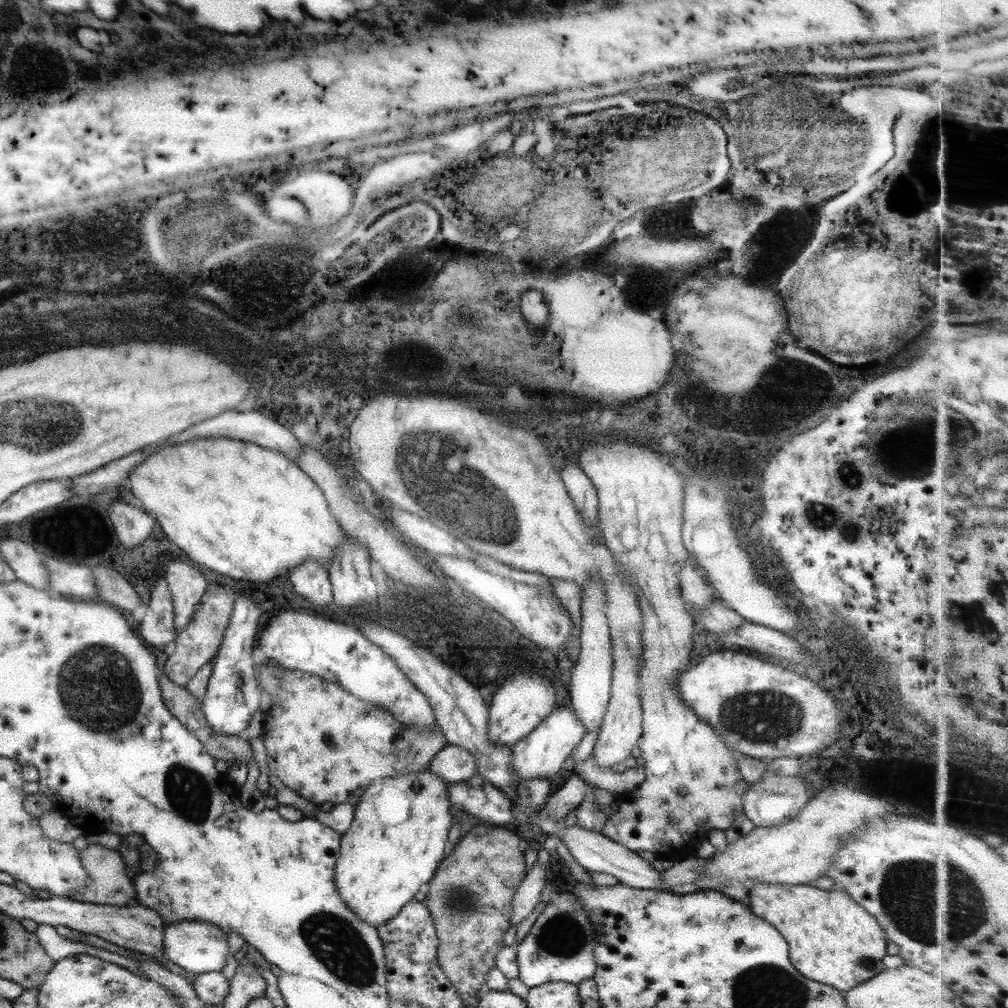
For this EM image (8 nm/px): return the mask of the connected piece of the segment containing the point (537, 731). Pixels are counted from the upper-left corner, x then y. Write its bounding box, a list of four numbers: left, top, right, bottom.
[511,706,585,784]

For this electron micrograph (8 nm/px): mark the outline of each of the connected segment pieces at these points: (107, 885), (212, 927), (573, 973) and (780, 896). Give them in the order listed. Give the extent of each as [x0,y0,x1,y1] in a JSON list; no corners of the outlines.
[[72,843,136,907],[162,921,230,974],[516,893,596,988],[749,882,886,993]]

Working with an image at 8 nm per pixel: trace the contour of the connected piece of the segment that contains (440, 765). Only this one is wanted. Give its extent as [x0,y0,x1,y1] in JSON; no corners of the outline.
[428,745,477,784]

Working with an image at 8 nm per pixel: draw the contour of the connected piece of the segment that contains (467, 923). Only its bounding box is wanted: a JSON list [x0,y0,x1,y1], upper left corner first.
[423,823,527,1006]

